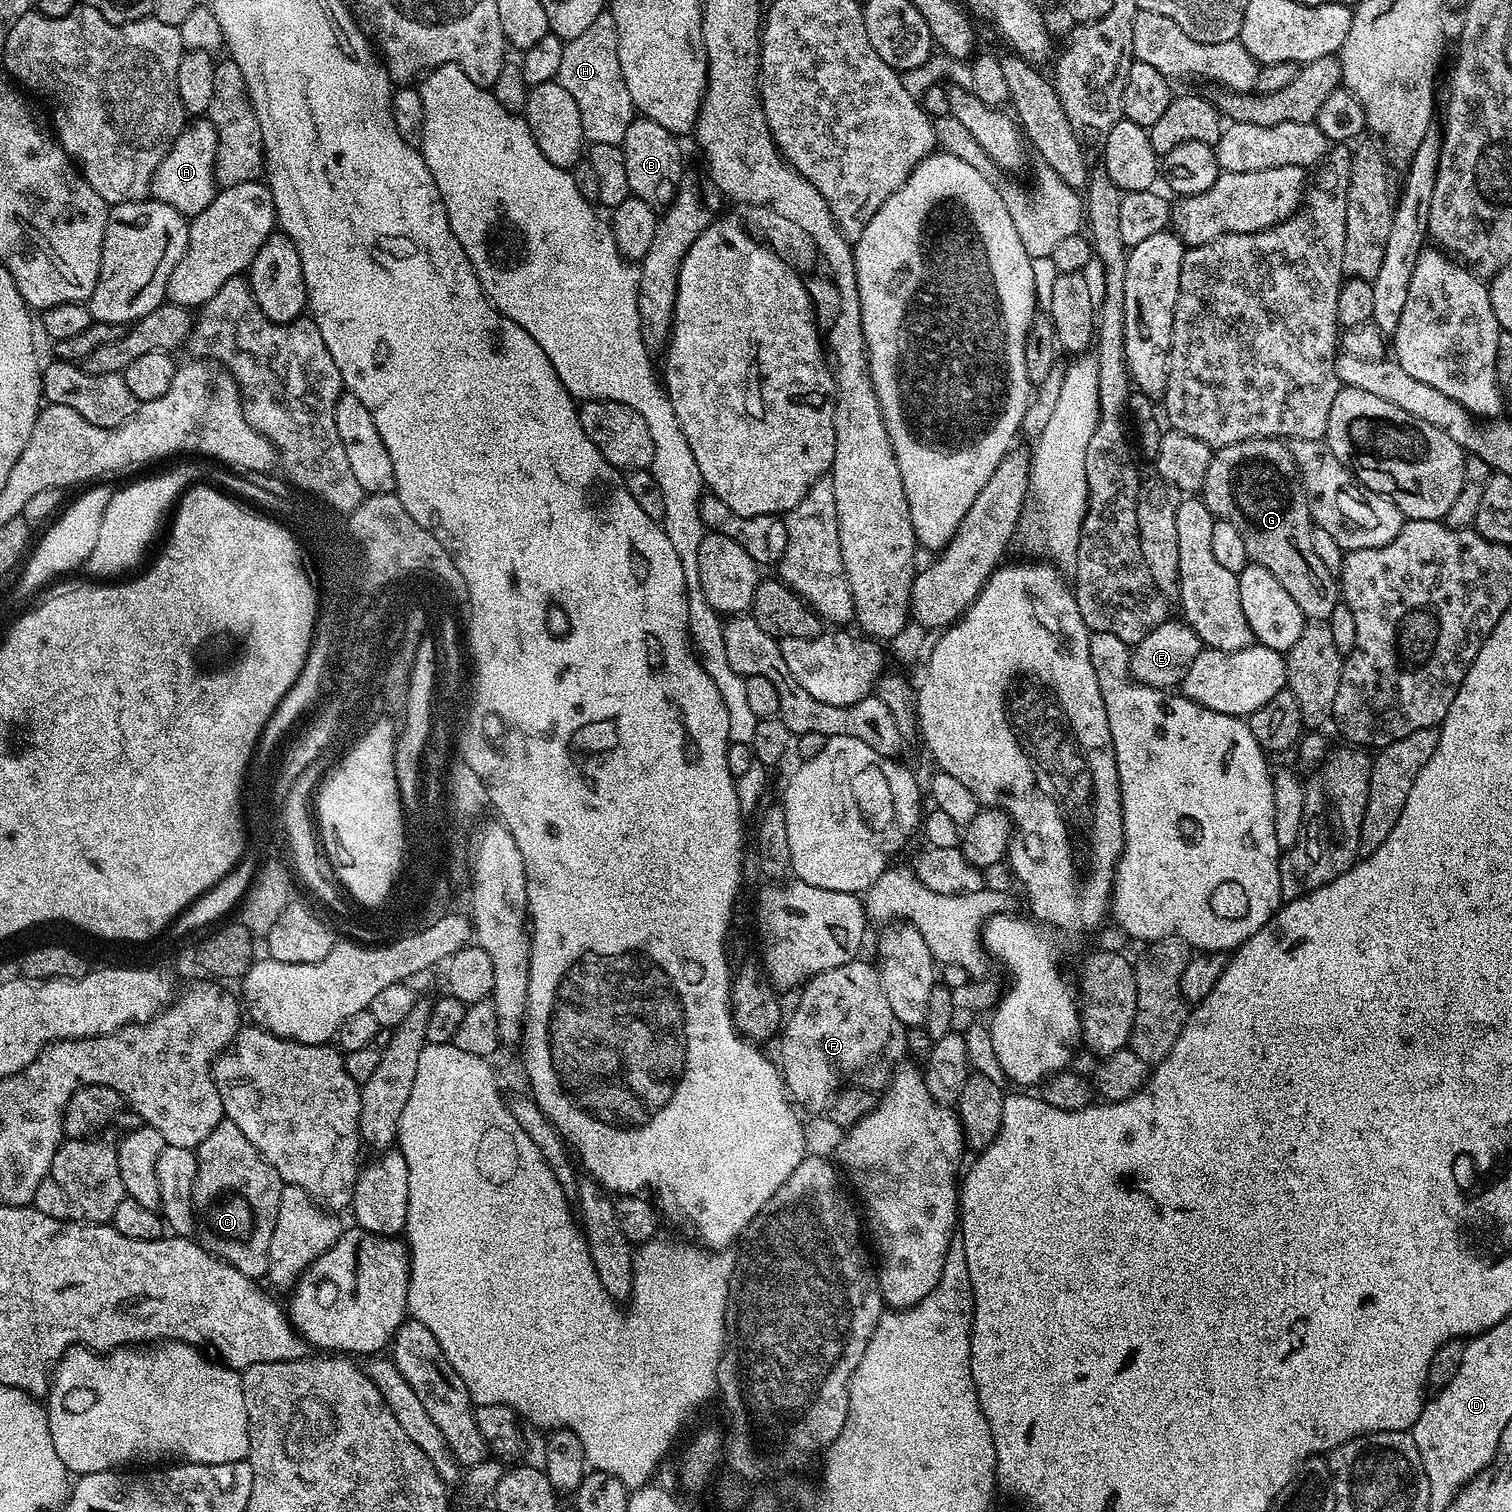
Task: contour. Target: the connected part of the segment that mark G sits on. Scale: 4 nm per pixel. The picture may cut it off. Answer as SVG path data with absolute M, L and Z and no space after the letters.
M1256 436L1252 440L1234 442L1230 446L1213 451L1212 461L1206 470L1202 499L1213 517L1234 522L1238 534L1242 534L1249 561L1270 570L1270 574L1274 574L1274 578L1282 582L1282 590L1286 590L1286 594L1294 598L1294 603L1298 610L1302 610L1305 621L1327 622L1330 614L1334 614L1334 606L1338 602L1338 580L1333 572L1322 566L1318 553L1314 550L1314 521L1303 487L1293 477L1292 481L1284 472L1295 473L1296 463L1291 447L1283 439Z

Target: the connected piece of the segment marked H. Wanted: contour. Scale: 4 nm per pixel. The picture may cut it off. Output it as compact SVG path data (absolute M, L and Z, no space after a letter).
M611 11L600 12L585 32L565 43L556 80L578 105L584 139L589 145L623 145L626 130L630 122L637 119L638 113L630 98L630 90L626 90L626 78L622 78L622 66L618 62L618 30Z

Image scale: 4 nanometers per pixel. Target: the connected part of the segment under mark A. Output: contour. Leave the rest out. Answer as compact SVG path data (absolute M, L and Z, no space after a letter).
M196 118L185 127L180 137L172 143L171 150L152 175L150 196L161 200L166 206L174 206L185 218L202 214L206 206L215 198L218 191L216 183L217 134L212 121Z

